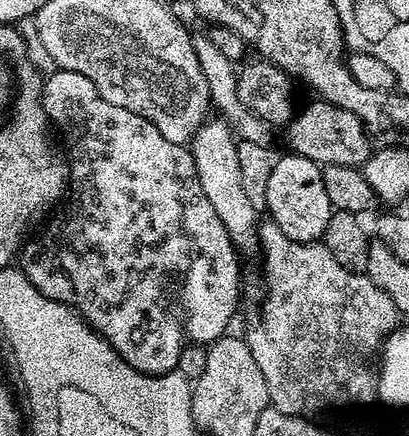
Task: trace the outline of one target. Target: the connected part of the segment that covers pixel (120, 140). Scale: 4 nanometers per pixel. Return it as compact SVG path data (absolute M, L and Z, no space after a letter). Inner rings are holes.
M54 70L51 76L47 75L42 81L42 105L46 111L47 121L53 127L55 124L66 139L64 152L69 160L68 191L60 207L53 213L55 216L51 215L45 221L46 229L38 237L35 235L23 243L22 251L16 257L17 267L21 275L26 276L28 282L36 286L36 290L40 290L40 294L73 308L98 335L113 346L116 354L120 354L120 358L124 358L128 366L149 376L163 376L165 372L175 371L180 362L182 349L188 344L186 332L194 339L191 341L202 346L209 345L221 336L227 335L229 328L226 327L233 322L234 315L238 312L238 295L242 292L242 272L238 269L239 253L234 243L230 241L228 230L224 230L224 222L220 222L220 214L212 210L208 197L204 195L204 186L200 186L200 178L196 174L196 162L192 158L190 149L185 144L168 142L168 138L164 138L164 134L160 134L160 130L152 126L152 122L140 118L140 114L132 114L132 110L124 110L124 106L115 106L113 102L108 102L108 98L104 98L100 90L96 90L96 86L92 86L92 82L84 78L84 74ZM173 284L178 284L178 293L174 296L175 305L170 304L169 300L170 287Z

